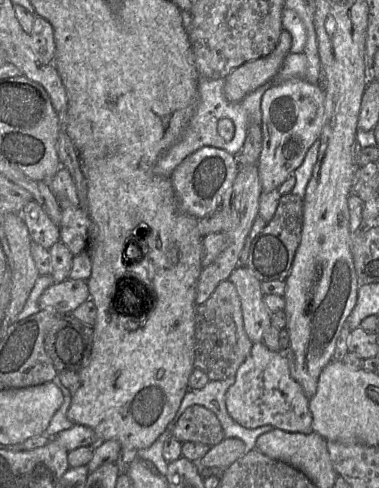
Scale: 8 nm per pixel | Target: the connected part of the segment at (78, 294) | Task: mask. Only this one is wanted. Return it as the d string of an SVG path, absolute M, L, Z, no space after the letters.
M66 279L49 286L40 296L39 306L41 310L69 315L89 298L86 281Z

